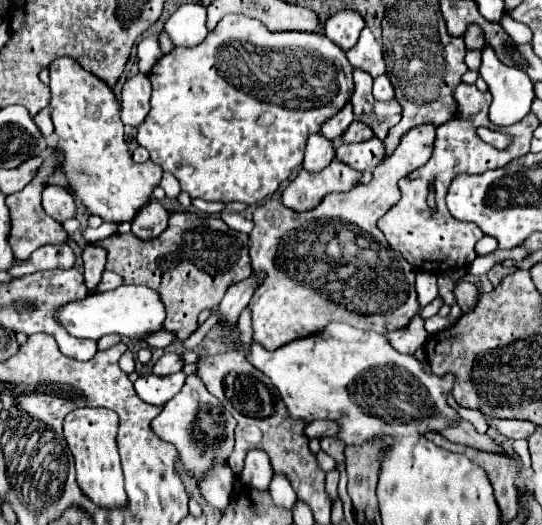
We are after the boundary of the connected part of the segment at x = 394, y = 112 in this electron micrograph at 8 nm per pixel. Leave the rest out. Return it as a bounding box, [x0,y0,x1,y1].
[350,68,400,140]

